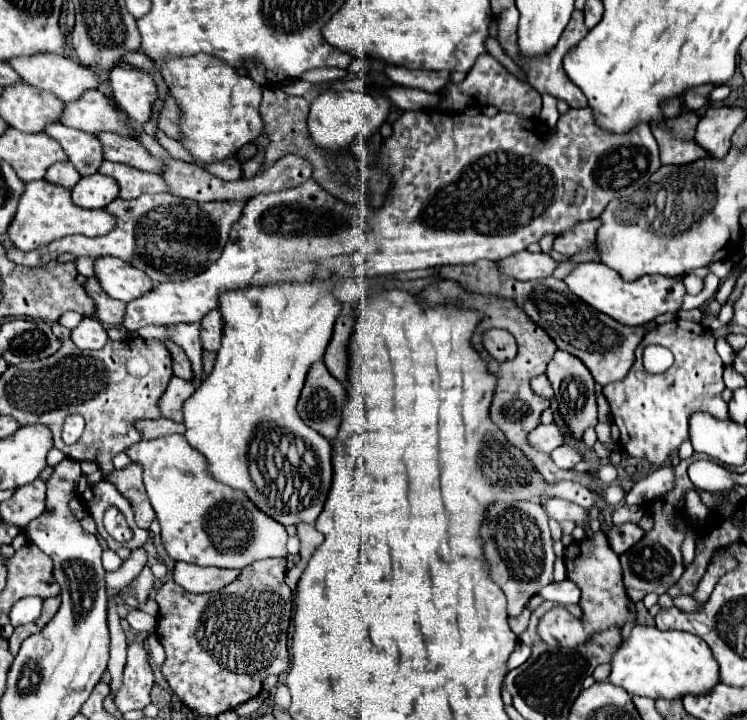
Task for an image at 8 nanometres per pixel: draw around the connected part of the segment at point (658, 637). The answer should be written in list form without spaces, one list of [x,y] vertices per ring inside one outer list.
[[[636,624],[628,640],[624,640],[618,652],[612,658],[612,676],[610,682],[614,686],[624,688],[632,696],[648,696],[648,698],[666,698],[676,700],[688,694],[704,696],[720,684],[718,662],[714,660],[710,648],[702,638],[688,632],[674,630],[658,630],[650,626]]]

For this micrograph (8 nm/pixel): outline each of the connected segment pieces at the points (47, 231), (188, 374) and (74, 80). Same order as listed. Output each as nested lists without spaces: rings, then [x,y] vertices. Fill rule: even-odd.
[[[34,180],[26,184],[26,194],[22,194],[22,202],[18,204],[18,212],[10,224],[8,238],[10,242],[28,252],[52,242],[54,238],[64,238],[68,234],[82,234],[82,236],[104,236],[116,228],[116,216],[108,214],[106,210],[82,210],[72,204],[70,190],[62,186],[54,186],[46,180]]]
[[[166,342],[166,346],[168,346],[168,350],[170,350],[172,358],[174,358],[174,376],[192,382],[194,370],[192,370],[192,364],[190,364],[188,356],[184,354],[184,350],[180,346],[174,346],[172,342]]]
[[[36,54],[36,58],[16,58],[10,64],[28,84],[56,94],[58,98],[62,98],[62,102],[76,102],[86,90],[96,90],[100,86],[100,74],[96,68],[86,68],[70,58],[58,58],[58,54]]]

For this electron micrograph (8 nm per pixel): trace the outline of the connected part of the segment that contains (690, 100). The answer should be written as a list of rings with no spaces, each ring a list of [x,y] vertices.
[[[704,84],[704,86],[690,88],[690,90],[684,94],[684,104],[686,104],[690,110],[700,110],[700,108],[708,102],[708,96],[710,96],[712,90],[714,90],[712,84]]]

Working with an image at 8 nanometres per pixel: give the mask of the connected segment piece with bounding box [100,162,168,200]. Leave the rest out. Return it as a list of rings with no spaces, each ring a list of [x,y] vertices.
[[[102,162],[100,174],[106,174],[106,176],[112,176],[112,178],[118,180],[120,198],[124,198],[124,200],[138,198],[140,194],[168,192],[168,186],[166,186],[162,176],[158,178],[158,174],[146,174],[146,172],[134,170],[132,166],[122,166],[122,164],[114,164],[114,162]]]

